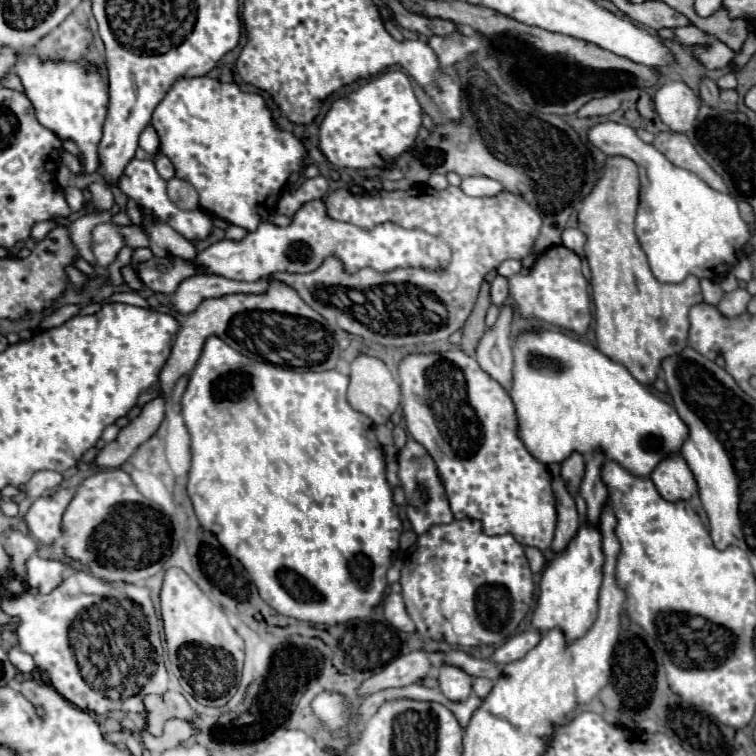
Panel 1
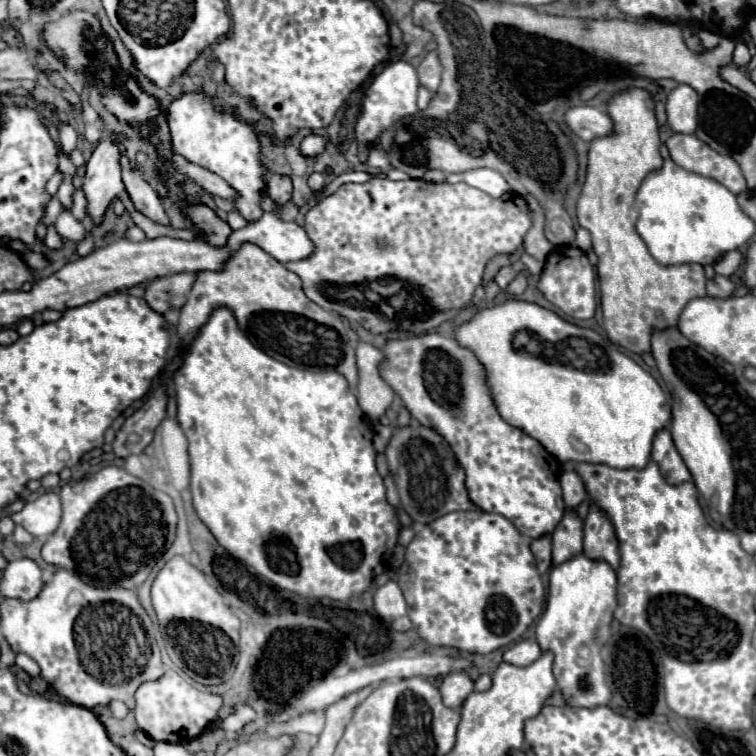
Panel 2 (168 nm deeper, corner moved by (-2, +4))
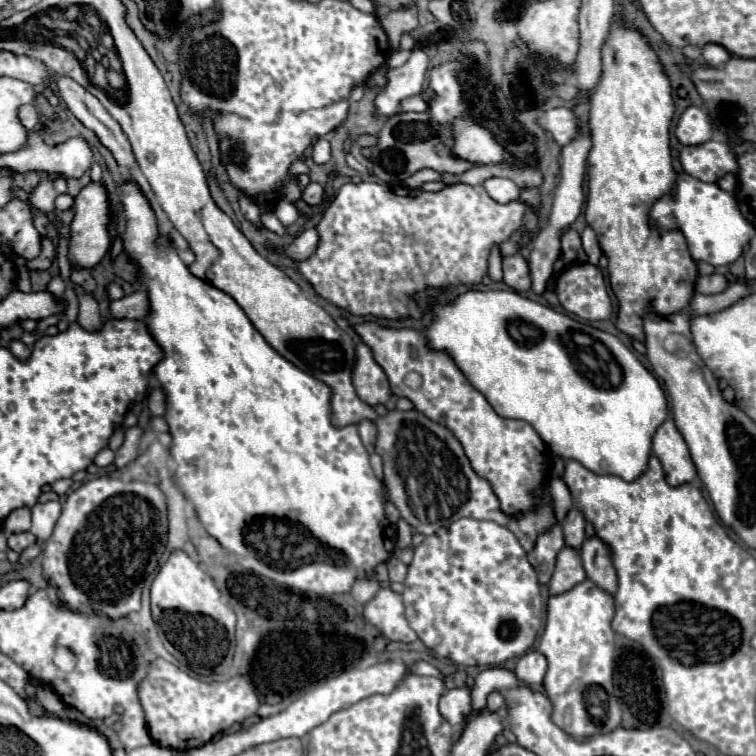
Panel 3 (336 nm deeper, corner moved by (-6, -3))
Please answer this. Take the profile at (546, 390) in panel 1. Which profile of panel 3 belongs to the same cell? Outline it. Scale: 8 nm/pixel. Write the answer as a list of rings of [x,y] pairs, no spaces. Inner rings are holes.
[[[469,290],[455,304],[435,308],[435,320],[425,336],[431,348],[451,354],[465,378],[485,394],[497,414],[529,422],[555,456],[577,460],[595,474],[613,474],[627,482],[637,480],[647,470],[653,434],[667,420],[667,398],[655,376],[613,334],[577,322],[513,290]],[[511,320],[533,324],[543,332],[543,338],[535,346],[515,342],[507,332]]]

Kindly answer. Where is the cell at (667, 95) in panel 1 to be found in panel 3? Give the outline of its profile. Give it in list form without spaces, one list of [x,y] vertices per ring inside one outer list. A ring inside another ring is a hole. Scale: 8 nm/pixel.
[[[699,106],[685,108],[685,112],[681,114],[681,118],[677,122],[675,136],[683,146],[709,142],[711,140],[711,124],[709,124],[707,112]]]

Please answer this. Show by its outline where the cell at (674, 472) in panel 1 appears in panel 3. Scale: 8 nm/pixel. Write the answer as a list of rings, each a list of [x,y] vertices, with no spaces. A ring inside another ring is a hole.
[[[665,420],[653,436],[653,454],[661,460],[667,482],[681,486],[695,480],[695,464],[689,456],[683,436],[677,432],[673,420]]]

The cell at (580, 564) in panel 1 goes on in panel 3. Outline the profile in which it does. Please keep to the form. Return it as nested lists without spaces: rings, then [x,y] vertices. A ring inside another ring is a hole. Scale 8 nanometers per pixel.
[[[585,578],[581,584],[573,586],[563,594],[555,594],[547,604],[547,622],[545,632],[539,640],[539,652],[547,658],[545,690],[553,704],[553,722],[563,728],[567,734],[583,738],[591,734],[611,732],[621,724],[621,706],[613,694],[613,650],[615,650],[615,632],[611,620],[615,614],[615,598],[601,590],[593,580]]]

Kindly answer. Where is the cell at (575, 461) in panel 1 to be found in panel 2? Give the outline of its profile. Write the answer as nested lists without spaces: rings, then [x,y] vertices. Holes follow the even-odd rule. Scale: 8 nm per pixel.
[[[565,471],[561,475],[561,489],[563,489],[563,501],[565,501],[567,509],[575,509],[575,507],[579,507],[581,501],[587,499],[585,485],[575,471]]]

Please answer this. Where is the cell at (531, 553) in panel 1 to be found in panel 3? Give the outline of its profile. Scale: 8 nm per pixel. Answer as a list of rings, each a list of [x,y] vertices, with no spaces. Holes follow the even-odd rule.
[[[557,520],[547,532],[543,532],[537,538],[535,548],[529,552],[529,562],[535,568],[541,584],[547,584],[551,580],[555,558],[563,546],[565,546],[565,536],[563,536],[561,522]]]

